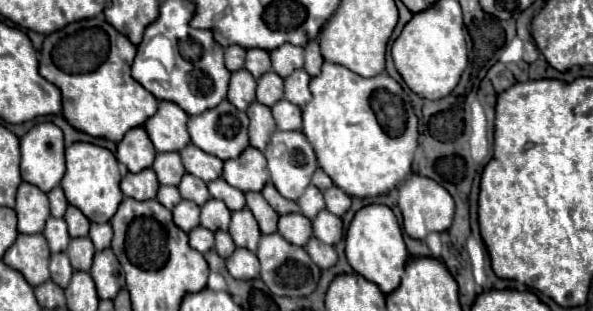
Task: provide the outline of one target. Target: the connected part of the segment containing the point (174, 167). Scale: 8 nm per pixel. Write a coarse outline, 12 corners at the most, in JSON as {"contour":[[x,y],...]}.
{"contour":[[157,153],[153,171],[161,185],[185,175],[179,153]]}

